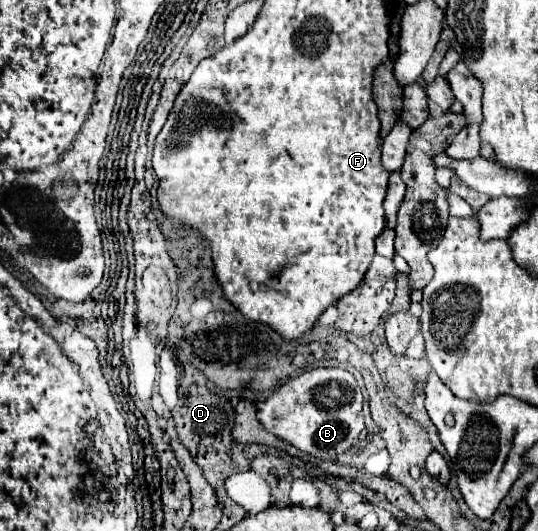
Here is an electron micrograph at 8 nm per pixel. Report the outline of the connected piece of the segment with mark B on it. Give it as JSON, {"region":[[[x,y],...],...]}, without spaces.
{"region":[[[315,368],[281,384],[257,410],[265,430],[317,460],[335,460],[349,450],[365,428],[363,394],[355,376],[341,368]]]}

